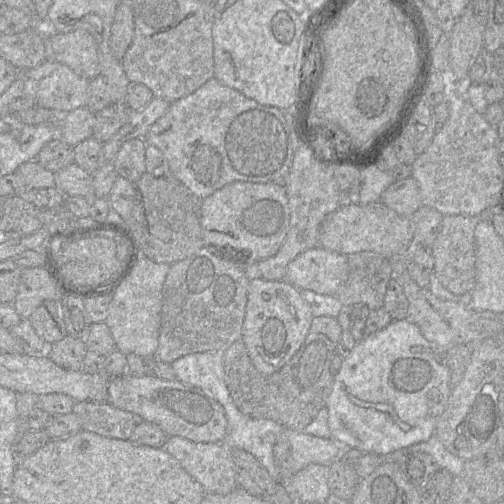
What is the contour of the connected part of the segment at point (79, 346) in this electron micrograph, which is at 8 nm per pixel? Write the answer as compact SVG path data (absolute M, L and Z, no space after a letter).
M66 335L61 340L47 345L45 350L45 354L55 364L73 371L82 370L86 352L85 342L71 335Z

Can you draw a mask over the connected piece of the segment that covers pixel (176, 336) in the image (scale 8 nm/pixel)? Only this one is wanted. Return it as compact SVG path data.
M203 247L188 258L170 265L162 289L159 343L154 354L156 361L171 364L178 358L206 351L226 351L242 336L250 280L243 266L220 253Z

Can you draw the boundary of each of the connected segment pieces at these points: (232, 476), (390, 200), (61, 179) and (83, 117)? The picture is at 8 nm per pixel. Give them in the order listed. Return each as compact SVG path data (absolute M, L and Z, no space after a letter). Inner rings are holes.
M172 436L167 438L164 450L181 463L186 472L202 486L206 494L227 495L238 488L231 449L223 443L192 442L186 438Z
M414 178L394 181L381 194L380 201L397 214L410 218L422 205Z
M75 162L55 172L55 187L65 196L80 195L86 198L96 198L93 175Z
M86 106L69 111L58 124L58 137L73 148L81 141L92 137L95 114Z

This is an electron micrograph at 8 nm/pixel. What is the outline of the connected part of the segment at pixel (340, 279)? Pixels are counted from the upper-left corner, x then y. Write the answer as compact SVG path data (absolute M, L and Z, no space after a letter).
M318 245L302 252L287 265L285 280L298 289L334 295L346 282L348 272L346 255Z

